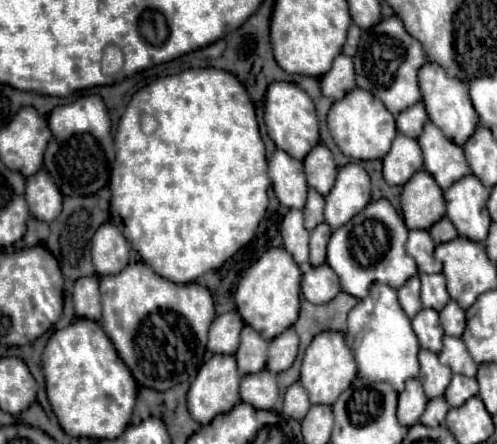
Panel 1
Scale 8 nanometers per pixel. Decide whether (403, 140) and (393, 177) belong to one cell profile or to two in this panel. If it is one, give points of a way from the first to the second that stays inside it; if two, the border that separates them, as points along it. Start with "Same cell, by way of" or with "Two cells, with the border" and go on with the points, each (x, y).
Same cell, by way of (389, 168)

